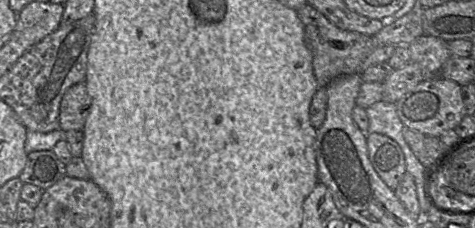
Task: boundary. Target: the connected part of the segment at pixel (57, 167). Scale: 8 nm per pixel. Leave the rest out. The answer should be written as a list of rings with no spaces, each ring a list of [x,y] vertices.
[[[53,150],[28,153],[25,168],[18,176],[23,183],[30,183],[45,190],[66,175],[66,165]]]

